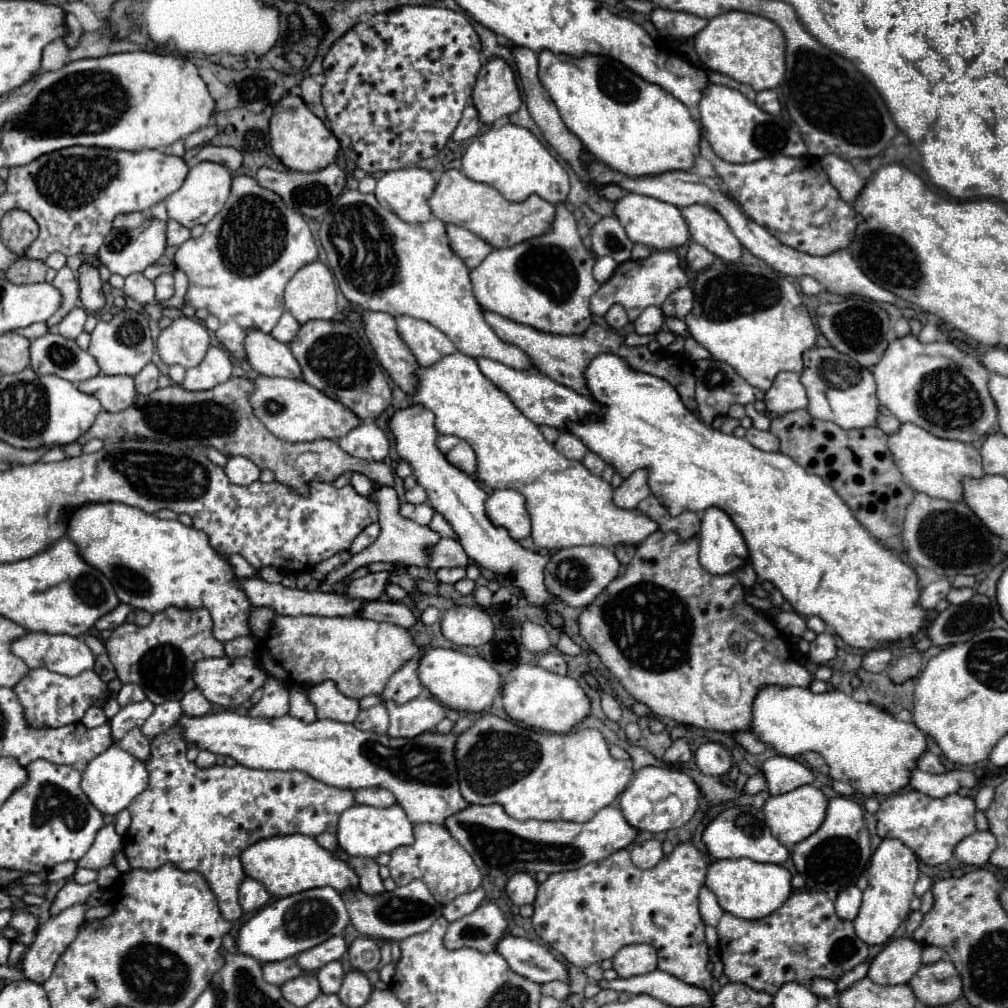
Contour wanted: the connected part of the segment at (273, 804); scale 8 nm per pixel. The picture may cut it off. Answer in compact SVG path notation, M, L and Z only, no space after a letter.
M178 725L152 739L152 761L146 761L146 769L150 775L150 783L146 791L142 791L142 795L138 795L128 807L132 815L132 825L124 835L124 855L134 869L154 871L166 863L174 863L180 871L198 871L214 891L220 913L226 921L236 921L242 915L238 889L246 877L240 861L240 853L244 849L248 849L256 841L274 835L302 833L316 837L324 831L336 833L338 817L342 815L342 811L356 805L354 793L350 789L328 787L326 783L316 781L300 771L260 771L242 765L214 765L210 769L200 769L196 767L196 763L190 763L186 759L186 743Z

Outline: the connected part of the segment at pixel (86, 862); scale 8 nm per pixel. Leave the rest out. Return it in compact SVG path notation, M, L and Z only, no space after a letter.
M104 825L102 831L98 831L94 845L90 851L78 861L78 867L88 867L94 871L100 871L108 865L112 865L114 853L122 851L122 837L114 831L114 825Z

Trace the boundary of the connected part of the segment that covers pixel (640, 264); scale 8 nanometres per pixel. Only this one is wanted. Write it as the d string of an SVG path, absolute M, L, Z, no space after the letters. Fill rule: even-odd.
M654 251L648 259L644 261L626 261L626 263L620 263L614 271L614 275L600 285L600 289L592 295L590 299L590 311L594 315L606 315L606 311L618 303L626 309L628 313L628 319L634 323L636 317L650 305L654 307L662 307L662 303L666 301L666 297L680 289L680 287L686 287L688 285L688 277L686 277L686 271L682 267L682 261L678 257L676 251Z

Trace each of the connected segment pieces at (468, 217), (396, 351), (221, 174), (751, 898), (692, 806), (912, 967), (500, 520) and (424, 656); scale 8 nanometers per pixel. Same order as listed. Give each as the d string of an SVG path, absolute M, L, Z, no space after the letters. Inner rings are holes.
M448 169L436 183L434 193L428 197L428 205L442 223L454 223L478 235L492 249L506 249L526 239L538 237L550 231L550 223L554 221L554 205L538 199L538 195L530 195L530 199L522 203L506 201L494 187L486 183L476 183L462 175L458 169Z
M352 307L352 311L360 313L366 337L382 367L402 387L402 391L410 395L410 383L414 383L414 379L410 379L410 371L414 371L418 363L400 339L394 317L380 311L364 311L362 307Z
M204 161L204 163L190 167L190 173L188 173L184 185L164 199L164 203L168 207L168 217L176 219L180 225L184 225L188 229L192 229L194 225L206 225L208 221L212 221L212 217L218 211L222 211L222 207L230 195L230 183L232 183L232 175L220 163Z
M730 859L714 861L708 867L706 887L716 893L718 903L724 911L740 919L762 919L782 907L782 903L792 895L792 873L782 865L756 863L750 859Z
M644 767L640 769L632 783L626 787L626 791L620 795L620 807L622 807L622 813L626 817L626 821L640 829L640 831L652 831L652 833L660 833L660 831L668 831L672 827L678 827L678 825L684 825L688 823L696 809L698 809L698 797L700 797L700 789L698 785L692 781L692 777L688 777L686 773L682 771L674 771L674 769L668 769L668 767ZM670 795L676 795L680 801L682 801L682 819L680 821L670 821L666 815L656 815L654 813L654 805Z
M910 937L890 941L872 961L868 977L878 985L902 985L908 983L922 967L922 945Z
M514 489L488 493L486 517L492 525L504 527L516 541L530 535L530 517L524 507L524 495Z
M430 647L420 653L418 679L440 703L464 713L484 711L492 705L494 697L502 693L502 679L498 671L484 657L472 657L444 647Z

